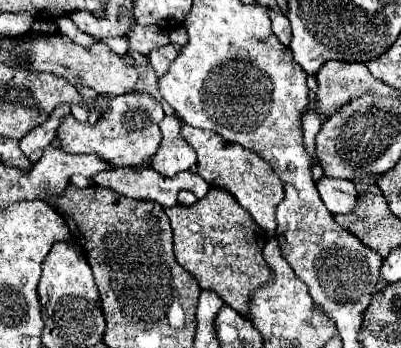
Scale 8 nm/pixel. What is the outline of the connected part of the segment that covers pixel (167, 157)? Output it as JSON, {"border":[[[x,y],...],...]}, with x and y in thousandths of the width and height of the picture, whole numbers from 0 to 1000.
{"border":[[[414,330],[399,348],[404,411],[384,445],[379,486],[414,509],[434,509],[444,491],[464,491],[489,468],[484,428],[449,388],[449,342],[439,330]]]}

